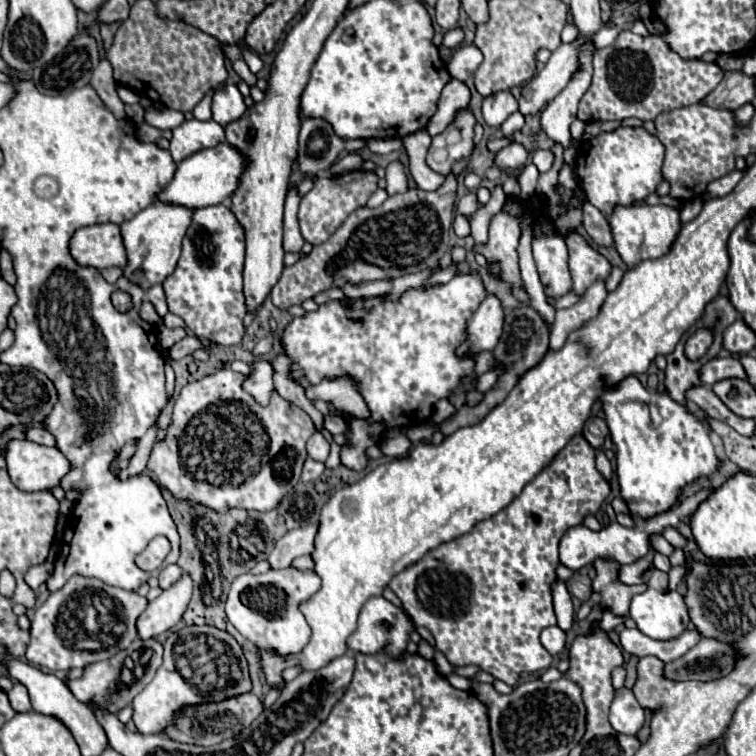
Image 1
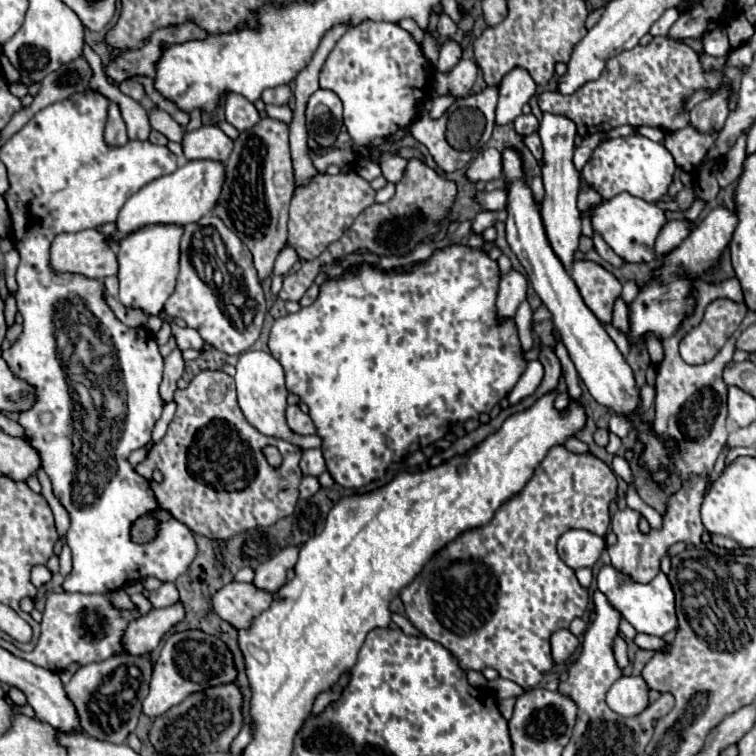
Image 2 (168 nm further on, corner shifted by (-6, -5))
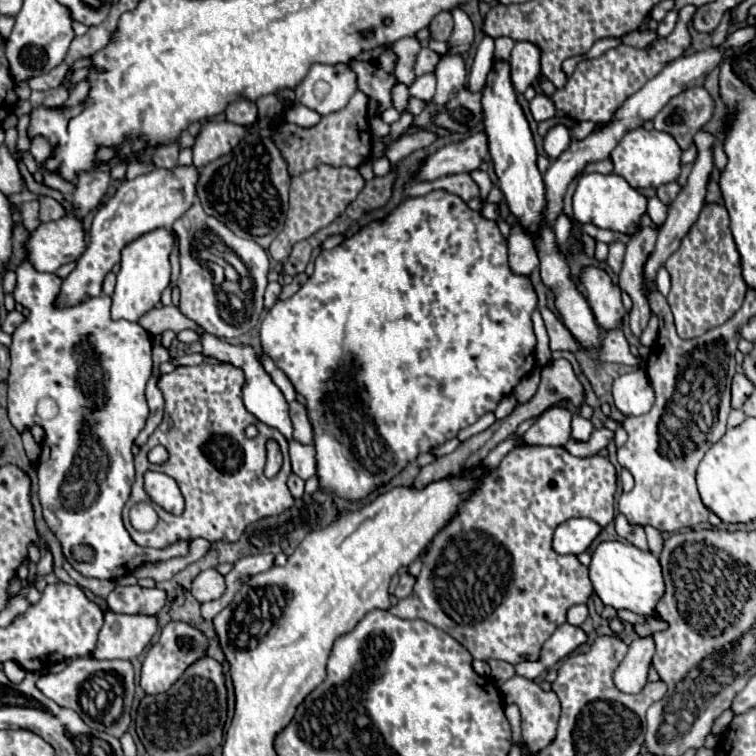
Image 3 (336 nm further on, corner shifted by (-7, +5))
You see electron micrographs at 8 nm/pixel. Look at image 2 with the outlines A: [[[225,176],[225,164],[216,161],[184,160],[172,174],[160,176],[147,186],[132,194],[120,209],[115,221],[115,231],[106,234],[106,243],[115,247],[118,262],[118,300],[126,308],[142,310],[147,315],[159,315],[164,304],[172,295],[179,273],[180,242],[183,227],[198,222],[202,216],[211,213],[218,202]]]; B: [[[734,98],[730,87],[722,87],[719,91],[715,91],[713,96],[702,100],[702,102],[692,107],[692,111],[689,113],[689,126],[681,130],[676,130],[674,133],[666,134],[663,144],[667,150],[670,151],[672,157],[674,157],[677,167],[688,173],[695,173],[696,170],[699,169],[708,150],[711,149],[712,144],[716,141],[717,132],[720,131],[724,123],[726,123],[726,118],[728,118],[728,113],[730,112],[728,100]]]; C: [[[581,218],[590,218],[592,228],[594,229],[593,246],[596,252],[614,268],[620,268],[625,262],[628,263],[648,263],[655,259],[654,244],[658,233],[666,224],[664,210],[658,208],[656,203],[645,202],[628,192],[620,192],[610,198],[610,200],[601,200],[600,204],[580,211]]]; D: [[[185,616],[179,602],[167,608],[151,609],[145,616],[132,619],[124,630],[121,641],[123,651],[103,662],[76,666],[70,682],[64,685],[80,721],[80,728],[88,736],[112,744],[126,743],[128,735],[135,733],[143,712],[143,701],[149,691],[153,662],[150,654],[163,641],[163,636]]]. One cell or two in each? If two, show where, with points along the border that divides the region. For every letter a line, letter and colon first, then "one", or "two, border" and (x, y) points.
A: two, border (183, 226), (173, 223), (146, 225), (128, 233), (115, 247)
B: two, border (689, 125), (702, 133), (716, 133)
C: two, border (594, 233), (596, 232), (624, 262)
D: two, border (122, 652), (131, 655), (149, 655)

